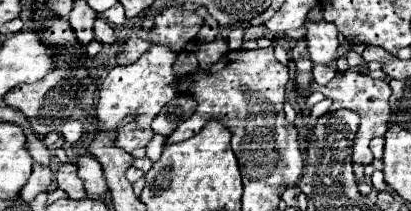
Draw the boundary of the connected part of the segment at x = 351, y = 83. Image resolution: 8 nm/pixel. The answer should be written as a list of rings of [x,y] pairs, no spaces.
[[[345,71],[345,73],[337,73],[327,85],[319,85],[315,81],[311,81],[309,91],[321,91],[327,99],[333,101],[329,111],[337,111],[341,107],[355,111],[361,115],[361,125],[359,131],[355,135],[353,141],[353,163],[359,165],[369,165],[373,161],[373,153],[369,149],[369,141],[377,135],[383,135],[389,131],[389,117],[391,117],[391,107],[389,107],[389,97],[391,97],[391,87],[383,81],[383,79],[373,79],[369,75],[361,75],[361,73],[353,73],[353,71]]]

